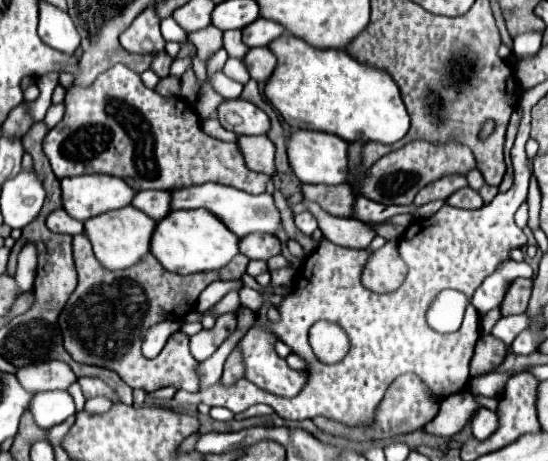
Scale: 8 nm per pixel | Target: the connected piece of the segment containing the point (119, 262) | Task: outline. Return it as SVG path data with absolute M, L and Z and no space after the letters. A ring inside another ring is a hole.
M125 206L109 214L95 216L93 220L85 220L83 224L85 236L91 240L97 260L109 270L123 270L137 264L141 256L149 252L151 234L155 230L155 220L149 218L145 212L139 212L135 206Z

